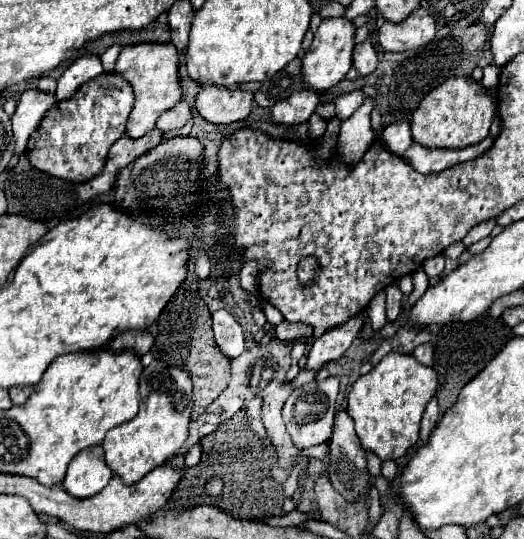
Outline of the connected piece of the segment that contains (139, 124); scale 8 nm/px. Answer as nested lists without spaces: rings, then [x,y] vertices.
[[[146,42],[146,44],[124,46],[120,56],[118,56],[114,72],[124,76],[132,84],[134,96],[136,96],[134,108],[132,108],[128,124],[126,124],[126,134],[130,138],[140,138],[148,130],[152,130],[156,126],[158,116],[164,110],[174,108],[182,98],[180,76],[178,76],[178,52],[172,46],[172,42],[168,42],[168,44]]]

